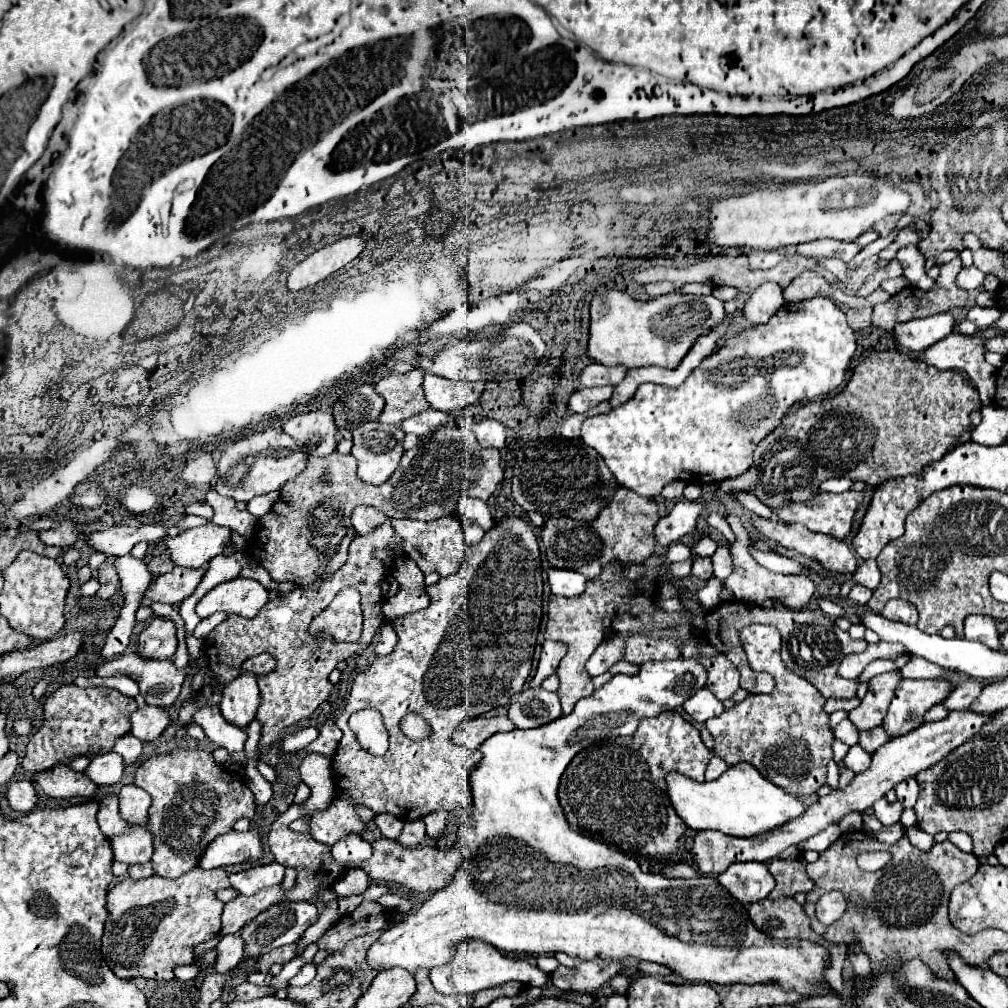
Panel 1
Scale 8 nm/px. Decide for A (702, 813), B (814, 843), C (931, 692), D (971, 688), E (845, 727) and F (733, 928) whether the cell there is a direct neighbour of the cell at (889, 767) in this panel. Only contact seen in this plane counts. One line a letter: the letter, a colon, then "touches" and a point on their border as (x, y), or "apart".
A: touches (753, 835)
B: touches (817, 833)
C: touches (908, 732)
D: touches (959, 709)
E: apart
F: touches (707, 874)

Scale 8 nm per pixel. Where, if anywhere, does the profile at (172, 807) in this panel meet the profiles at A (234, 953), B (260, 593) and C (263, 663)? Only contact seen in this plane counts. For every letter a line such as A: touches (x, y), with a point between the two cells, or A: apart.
A: apart
B: apart
C: apart

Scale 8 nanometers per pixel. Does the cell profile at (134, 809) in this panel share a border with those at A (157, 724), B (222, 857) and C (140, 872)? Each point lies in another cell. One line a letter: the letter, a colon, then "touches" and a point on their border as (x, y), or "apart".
A: apart
B: apart
C: touches (139, 863)

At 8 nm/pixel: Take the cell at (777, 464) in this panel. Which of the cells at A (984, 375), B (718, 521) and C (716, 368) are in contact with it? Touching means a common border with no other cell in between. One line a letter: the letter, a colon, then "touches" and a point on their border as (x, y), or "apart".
A: touches (953, 369)
B: apart
C: touches (762, 440)

